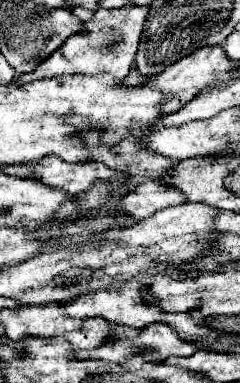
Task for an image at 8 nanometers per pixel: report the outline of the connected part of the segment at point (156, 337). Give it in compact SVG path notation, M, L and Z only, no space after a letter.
M155 324L149 326L147 330L141 330L141 346L151 346L151 350L159 350L163 358L169 356L191 356L197 346L183 342L177 338L177 334L167 326L167 324Z

